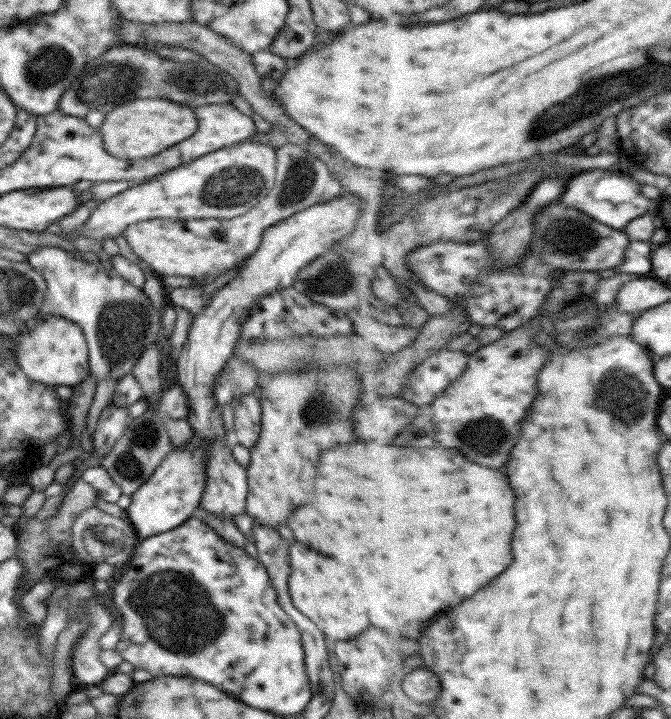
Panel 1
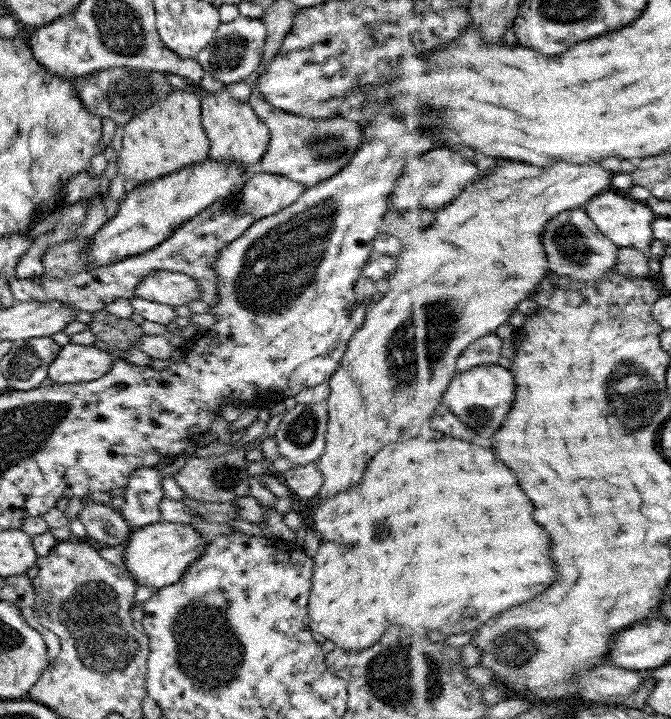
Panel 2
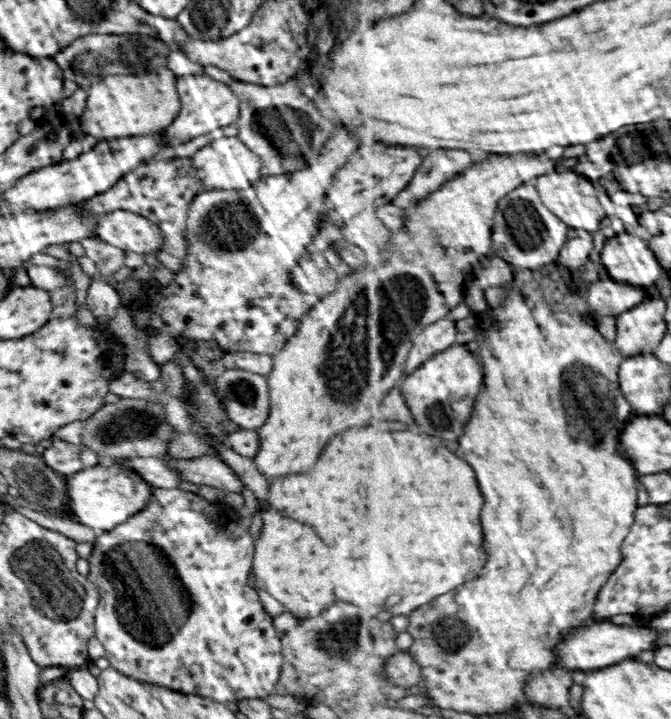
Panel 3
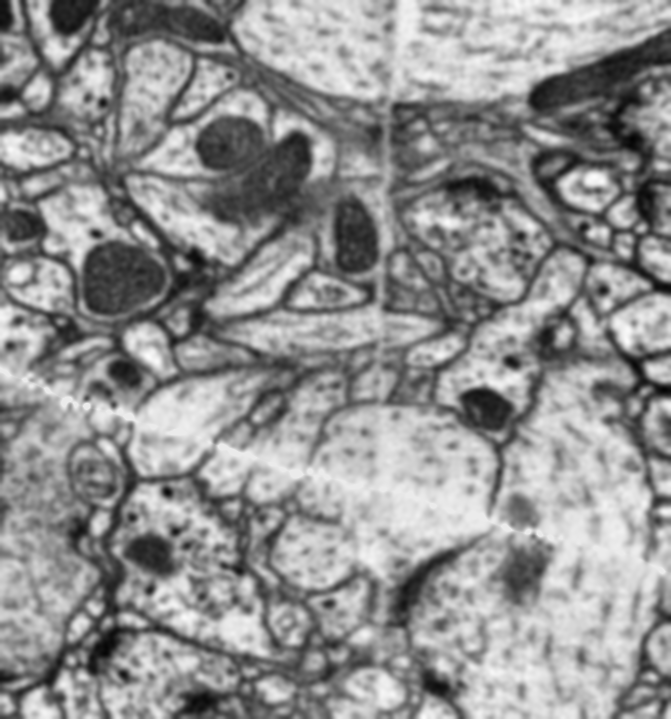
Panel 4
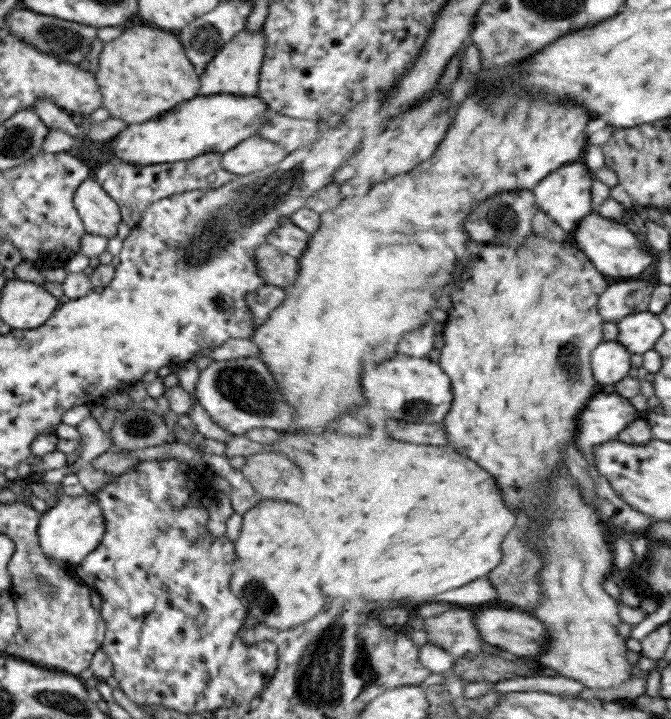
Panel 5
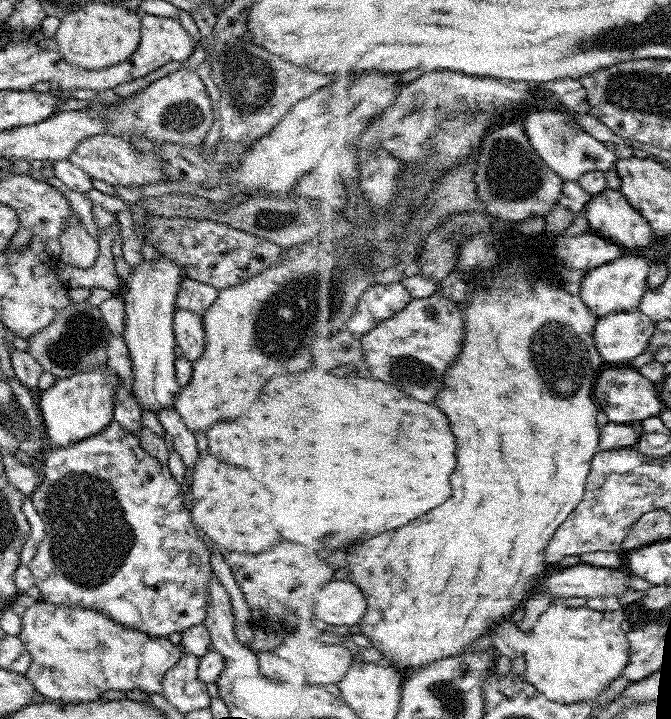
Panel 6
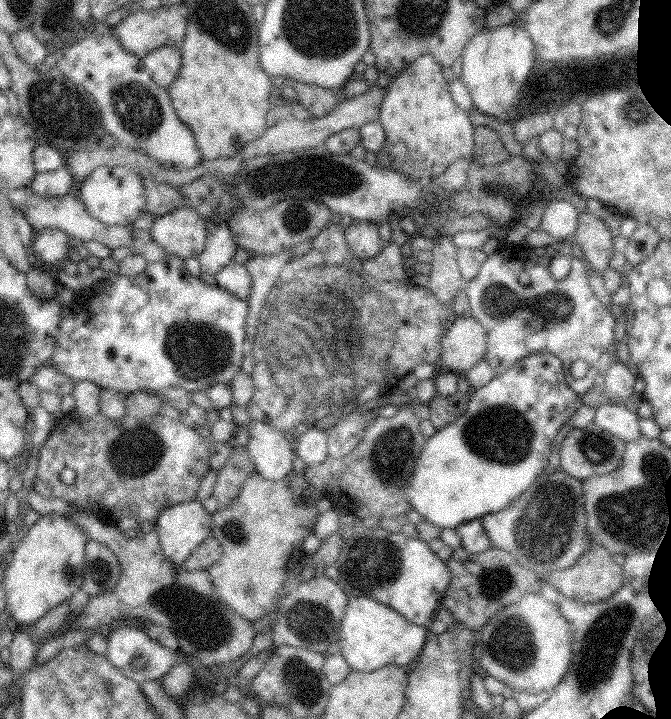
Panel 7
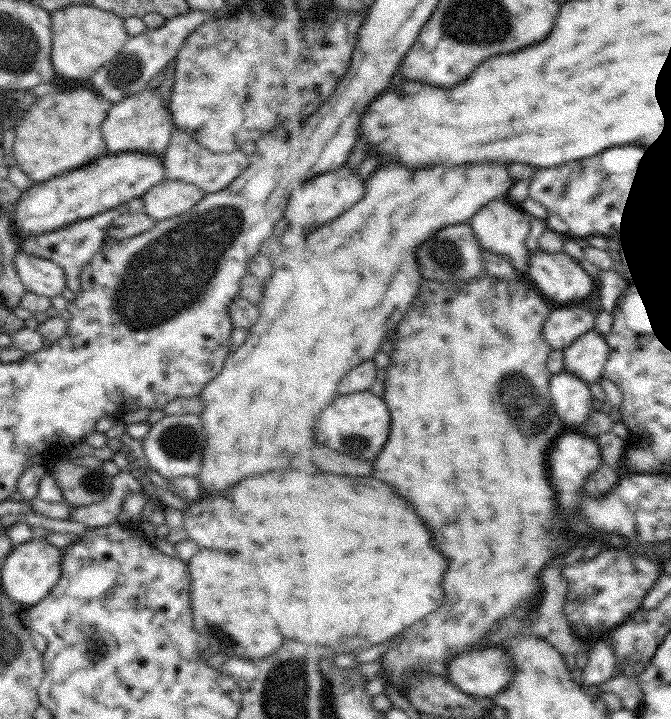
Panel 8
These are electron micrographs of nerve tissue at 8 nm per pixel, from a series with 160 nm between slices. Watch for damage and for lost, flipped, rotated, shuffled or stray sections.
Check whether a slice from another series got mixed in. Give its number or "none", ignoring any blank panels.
7

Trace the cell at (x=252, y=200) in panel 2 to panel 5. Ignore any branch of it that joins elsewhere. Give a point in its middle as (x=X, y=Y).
(x=250, y=156)

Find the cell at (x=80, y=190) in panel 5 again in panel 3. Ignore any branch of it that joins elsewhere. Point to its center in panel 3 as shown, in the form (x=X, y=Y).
(x=132, y=233)

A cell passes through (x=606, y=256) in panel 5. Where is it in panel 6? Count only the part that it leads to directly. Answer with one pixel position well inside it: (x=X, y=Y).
(x=611, y=213)

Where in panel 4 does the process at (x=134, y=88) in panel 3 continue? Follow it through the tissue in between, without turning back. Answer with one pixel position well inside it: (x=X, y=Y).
(x=152, y=77)

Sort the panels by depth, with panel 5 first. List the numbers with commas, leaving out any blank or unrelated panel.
5, 8, 2, 3, 6, 1, 4

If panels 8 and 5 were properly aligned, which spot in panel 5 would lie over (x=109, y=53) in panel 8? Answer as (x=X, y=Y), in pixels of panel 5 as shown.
(x=196, y=9)

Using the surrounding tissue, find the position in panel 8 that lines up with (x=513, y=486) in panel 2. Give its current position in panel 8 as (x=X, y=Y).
(x=402, y=515)

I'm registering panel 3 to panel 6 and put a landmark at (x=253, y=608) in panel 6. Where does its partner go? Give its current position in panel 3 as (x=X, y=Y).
(x=311, y=678)

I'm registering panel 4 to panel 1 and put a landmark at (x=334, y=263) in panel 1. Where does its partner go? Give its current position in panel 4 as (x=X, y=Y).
(x=352, y=235)

